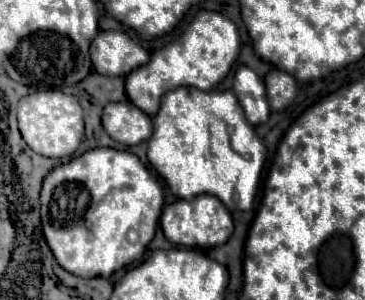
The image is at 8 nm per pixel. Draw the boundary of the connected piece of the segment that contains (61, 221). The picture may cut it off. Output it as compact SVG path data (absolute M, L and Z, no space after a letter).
M101 147L101 149L91 149L87 151L85 155L77 157L77 159L71 159L69 163L63 163L59 167L55 167L43 181L43 189L41 189L41 227L43 227L43 235L47 239L47 245L49 249L53 251L53 257L57 259L57 263L77 275L77 277L109 277L111 273L139 261L149 245L149 241L153 239L155 235L155 229L157 229L157 223L159 223L159 215L161 215L161 209L163 209L163 189L161 189L161 183L157 177L153 177L149 173L149 169L139 161L137 155L129 153L129 151L117 151L117 149L107 149L107 147Z

